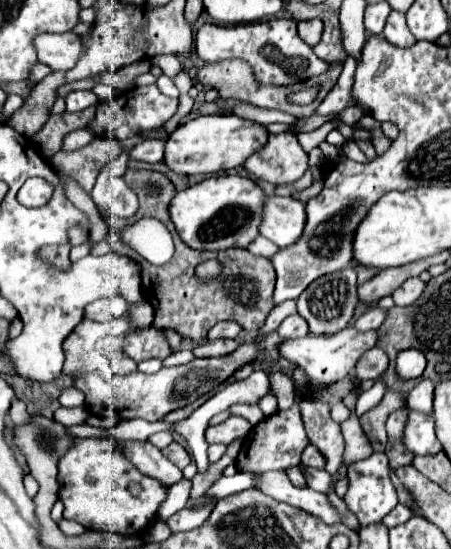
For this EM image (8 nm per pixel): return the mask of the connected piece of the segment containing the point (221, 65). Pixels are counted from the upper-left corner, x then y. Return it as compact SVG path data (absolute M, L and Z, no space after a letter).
M223 60L223 62L217 62L217 64L209 64L209 66L201 66L197 70L197 80L203 82L205 86L213 86L221 92L223 98L235 98L235 100L241 100L241 102L247 102L247 104L253 104L253 106L261 106L261 108L275 108L275 110L281 110L281 112L287 112L287 114L293 114L293 116L311 116L317 106L323 102L323 98L327 96L327 92L337 84L337 78L343 70L343 62L331 62L329 64L329 70L321 76L321 84L323 84L323 90L319 92L317 100L309 106L293 106L285 100L287 96L287 90L291 86L261 86L257 82L257 78L253 78L253 70L249 70L249 64L243 62L243 60Z

